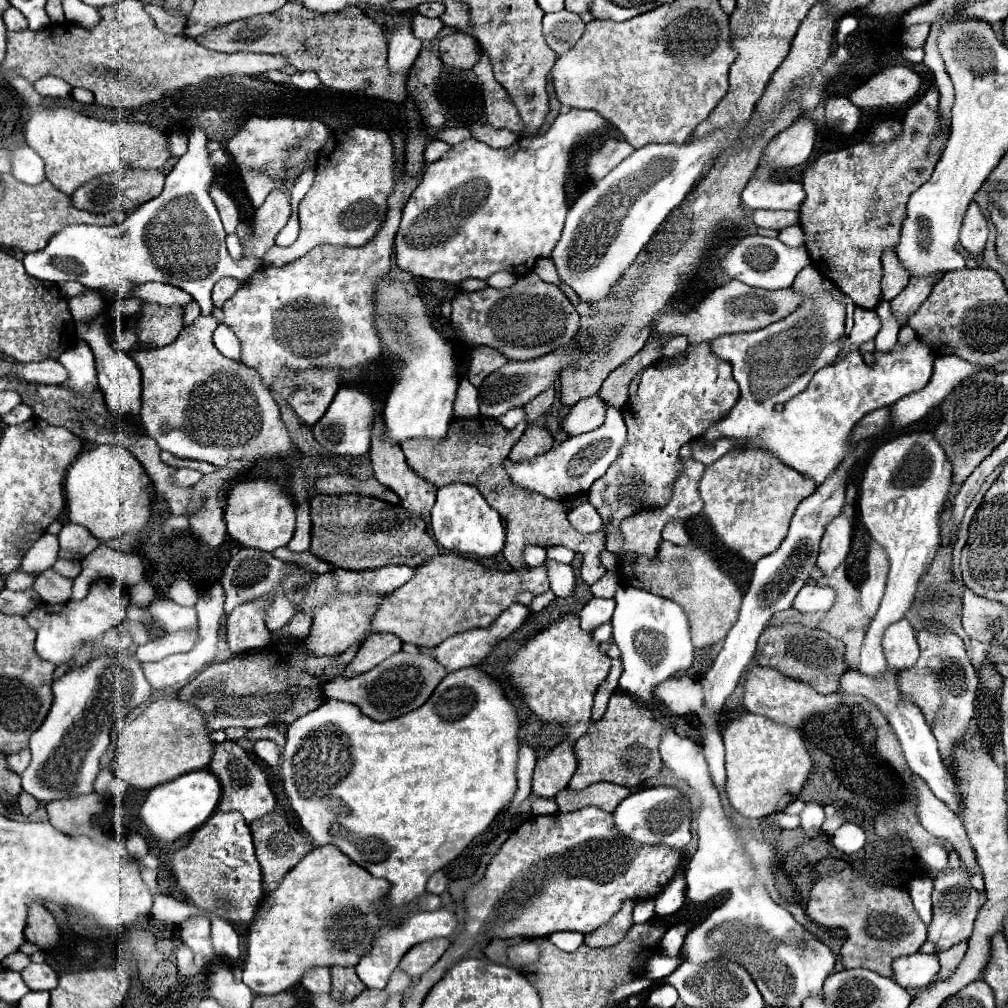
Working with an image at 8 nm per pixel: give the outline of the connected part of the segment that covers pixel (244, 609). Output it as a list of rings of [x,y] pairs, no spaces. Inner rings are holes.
[[[250,601],[238,605],[226,621],[228,631],[228,647],[230,651],[248,651],[266,647],[270,643],[270,631],[264,625],[266,609],[270,601]]]

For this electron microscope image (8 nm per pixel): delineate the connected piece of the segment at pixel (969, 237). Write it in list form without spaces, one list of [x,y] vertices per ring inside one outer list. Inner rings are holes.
[[[972,201],[972,205],[966,211],[964,225],[960,229],[960,243],[968,253],[978,255],[984,251],[986,239],[988,239],[988,223],[982,215],[982,209]]]

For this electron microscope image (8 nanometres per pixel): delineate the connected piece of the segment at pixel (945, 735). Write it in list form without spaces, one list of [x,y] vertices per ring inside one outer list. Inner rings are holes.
[[[922,629],[918,633],[920,659],[918,663],[900,673],[900,693],[904,701],[912,701],[924,713],[928,727],[932,729],[942,759],[948,759],[956,745],[962,743],[968,723],[974,717],[974,699],[978,689],[978,677],[974,667],[966,659],[964,643],[948,629]]]

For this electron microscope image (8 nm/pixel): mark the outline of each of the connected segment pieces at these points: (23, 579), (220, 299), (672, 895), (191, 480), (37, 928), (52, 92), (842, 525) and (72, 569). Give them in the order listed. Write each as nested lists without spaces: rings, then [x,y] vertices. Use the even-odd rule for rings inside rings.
[[[20,569],[6,575],[6,589],[12,589],[12,591],[24,591],[32,587],[32,583],[34,583],[34,575],[22,573]]]
[[[224,277],[218,281],[214,287],[214,301],[217,300],[217,307],[222,308],[224,301],[230,299],[230,297],[236,293],[236,289],[238,289],[240,285],[242,285],[242,283],[232,277]]]
[[[678,871],[674,881],[670,881],[664,891],[654,899],[655,913],[658,917],[672,915],[682,907],[682,903],[684,903],[684,887],[686,887],[684,873]]]
[[[176,469],[176,477],[172,477],[172,481],[176,481],[176,485],[180,485],[180,487],[192,487],[200,477],[202,477],[200,471]]]
[[[32,905],[28,913],[28,925],[24,929],[26,941],[38,945],[38,949],[48,951],[50,947],[58,945],[60,929],[52,917],[52,913],[42,905]]]
[[[52,75],[40,77],[40,79],[34,83],[34,87],[36,87],[36,91],[38,91],[40,95],[44,95],[44,97],[58,97],[58,99],[68,97],[68,95],[70,95],[70,89],[72,89],[66,81],[62,81],[60,77],[52,77]]]
[[[838,515],[828,523],[828,529],[820,543],[820,553],[816,567],[818,571],[828,577],[832,575],[840,563],[846,559],[850,551],[850,537],[852,537],[852,519],[846,515]]]
[[[58,559],[56,563],[54,563],[54,567],[52,569],[56,569],[60,575],[64,575],[64,577],[70,577],[70,579],[74,579],[74,577],[78,577],[78,573],[80,573],[80,561],[68,561],[68,559]]]

